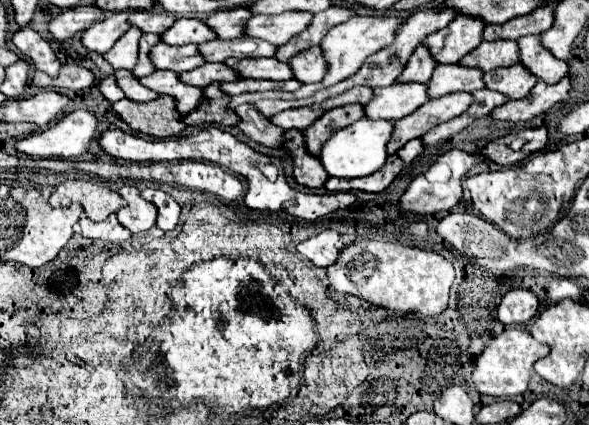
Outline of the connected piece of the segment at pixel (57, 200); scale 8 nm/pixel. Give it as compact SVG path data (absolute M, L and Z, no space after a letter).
M81 179L81 181L61 183L53 191L51 203L55 203L55 205L81 203L83 209L87 211L89 219L103 221L111 213L117 213L125 205L125 199L107 187L99 187L99 185L93 185L93 183Z

